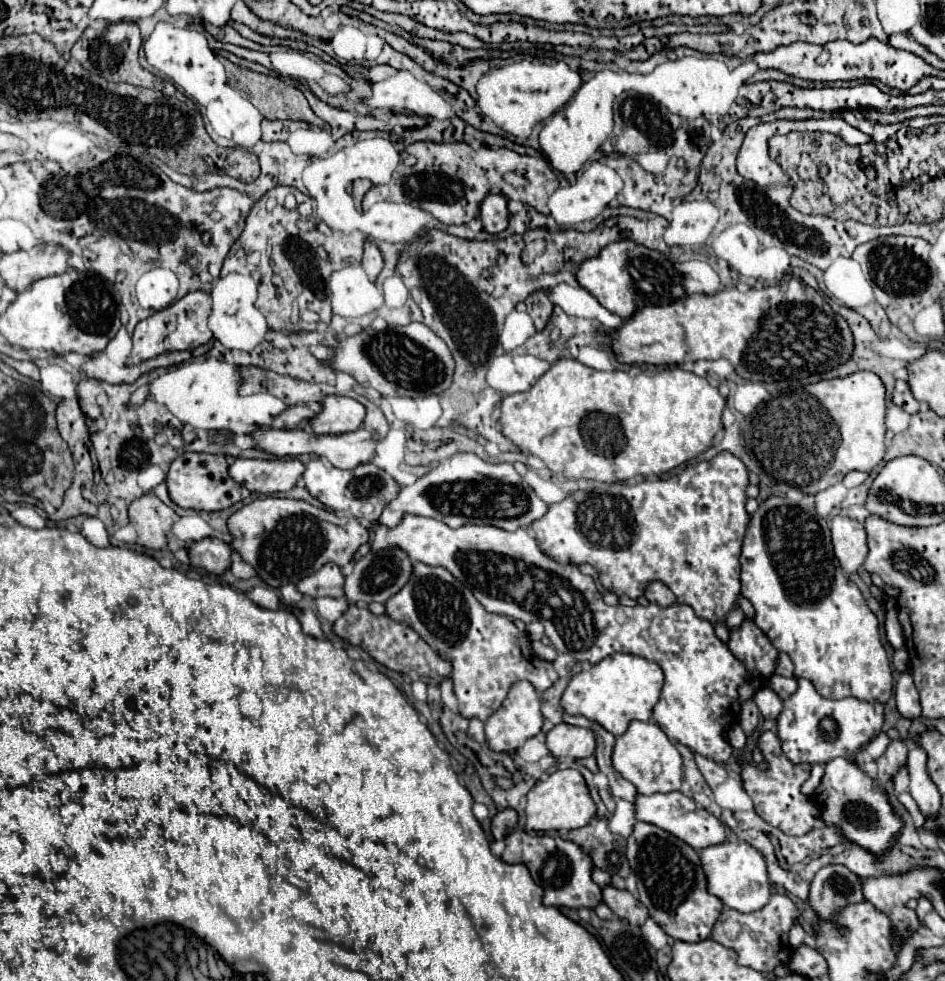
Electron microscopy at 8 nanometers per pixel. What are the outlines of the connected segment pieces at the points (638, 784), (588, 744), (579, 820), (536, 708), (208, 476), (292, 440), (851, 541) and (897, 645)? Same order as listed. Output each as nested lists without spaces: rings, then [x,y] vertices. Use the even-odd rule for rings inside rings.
[[[631,721],[629,729],[617,737],[613,747],[613,767],[627,781],[631,781],[637,793],[669,793],[681,789],[681,755],[675,745],[667,739],[667,735],[651,721]]]
[[[559,723],[547,733],[547,747],[555,757],[585,759],[595,753],[595,735],[591,729]]]
[[[577,769],[555,771],[547,779],[537,781],[527,793],[527,831],[559,831],[559,829],[579,829],[589,823],[595,815],[595,803],[589,795],[583,775]]]
[[[519,681],[511,687],[503,705],[485,721],[485,735],[487,743],[493,751],[509,753],[519,749],[529,737],[535,737],[543,727],[543,713],[541,713],[541,695],[531,687],[527,681]]]
[[[183,453],[179,455],[167,473],[169,497],[183,509],[193,511],[221,511],[241,501],[241,485],[237,485],[227,473],[225,455],[211,453]]]
[[[257,427],[255,433],[251,435],[255,441],[255,447],[261,451],[267,451],[275,457],[297,457],[297,455],[317,455],[325,457],[331,465],[339,469],[353,469],[359,463],[367,463],[373,459],[375,453],[375,441],[373,441],[373,431],[359,427],[355,431],[343,433],[343,435],[315,435],[311,429],[271,429],[271,427]]]
[[[837,515],[831,519],[831,533],[835,557],[839,559],[841,569],[845,573],[857,573],[869,551],[865,527],[855,519]]]
[[[889,611],[887,613],[887,619],[885,619],[885,633],[887,633],[887,641],[891,643],[893,649],[903,649],[903,631],[901,631],[901,625],[895,617],[895,611]]]

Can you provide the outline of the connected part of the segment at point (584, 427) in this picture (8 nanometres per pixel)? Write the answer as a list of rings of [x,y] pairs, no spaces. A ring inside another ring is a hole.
[[[559,359],[555,361],[541,377],[539,381],[525,393],[513,393],[513,395],[507,395],[503,397],[501,401],[501,431],[505,437],[509,437],[523,453],[529,453],[529,455],[535,455],[539,459],[545,461],[545,465],[557,473],[557,475],[565,475],[567,479],[593,479],[593,481],[605,481],[605,483],[611,483],[611,481],[625,481],[625,479],[631,479],[635,475],[643,475],[643,477],[649,477],[649,475],[663,475],[663,473],[669,473],[673,467],[701,455],[703,451],[707,451],[717,435],[717,431],[723,427],[721,425],[721,411],[725,407],[725,399],[721,397],[721,393],[717,391],[717,387],[711,387],[707,383],[707,379],[691,373],[691,371],[683,371],[683,369],[667,369],[667,371],[661,371],[657,375],[637,375],[637,377],[629,377],[625,371],[595,371],[591,367],[585,367],[583,363],[575,361],[575,359]]]

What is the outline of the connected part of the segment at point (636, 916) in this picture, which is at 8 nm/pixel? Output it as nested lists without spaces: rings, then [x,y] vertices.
[[[605,885],[603,901],[611,907],[611,911],[617,917],[627,919],[633,925],[643,925],[643,921],[647,919],[647,907],[643,907],[643,903],[637,897],[633,897],[627,889],[617,889],[613,885]]]

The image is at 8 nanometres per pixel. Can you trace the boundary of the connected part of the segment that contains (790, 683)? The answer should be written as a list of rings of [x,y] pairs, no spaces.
[[[773,675],[767,685],[781,697],[781,699],[787,699],[789,695],[793,695],[797,691],[797,679],[795,677],[781,677],[781,675]]]

